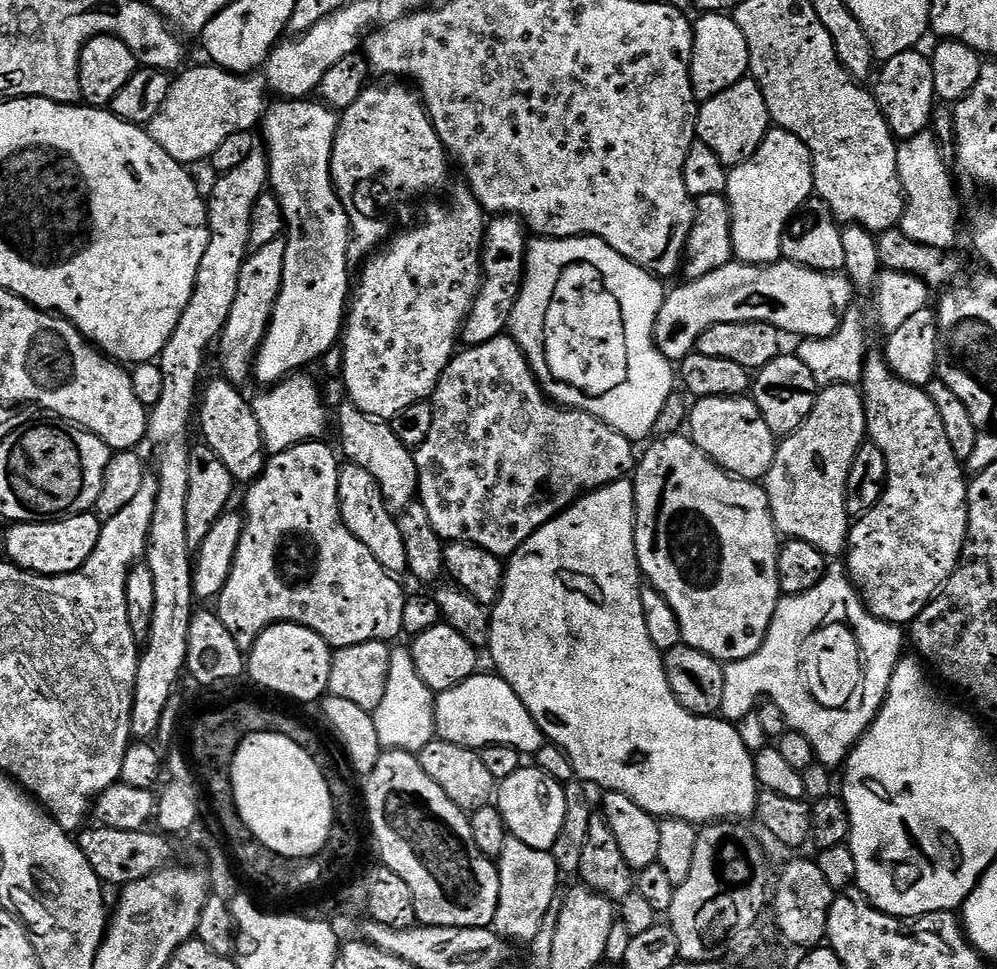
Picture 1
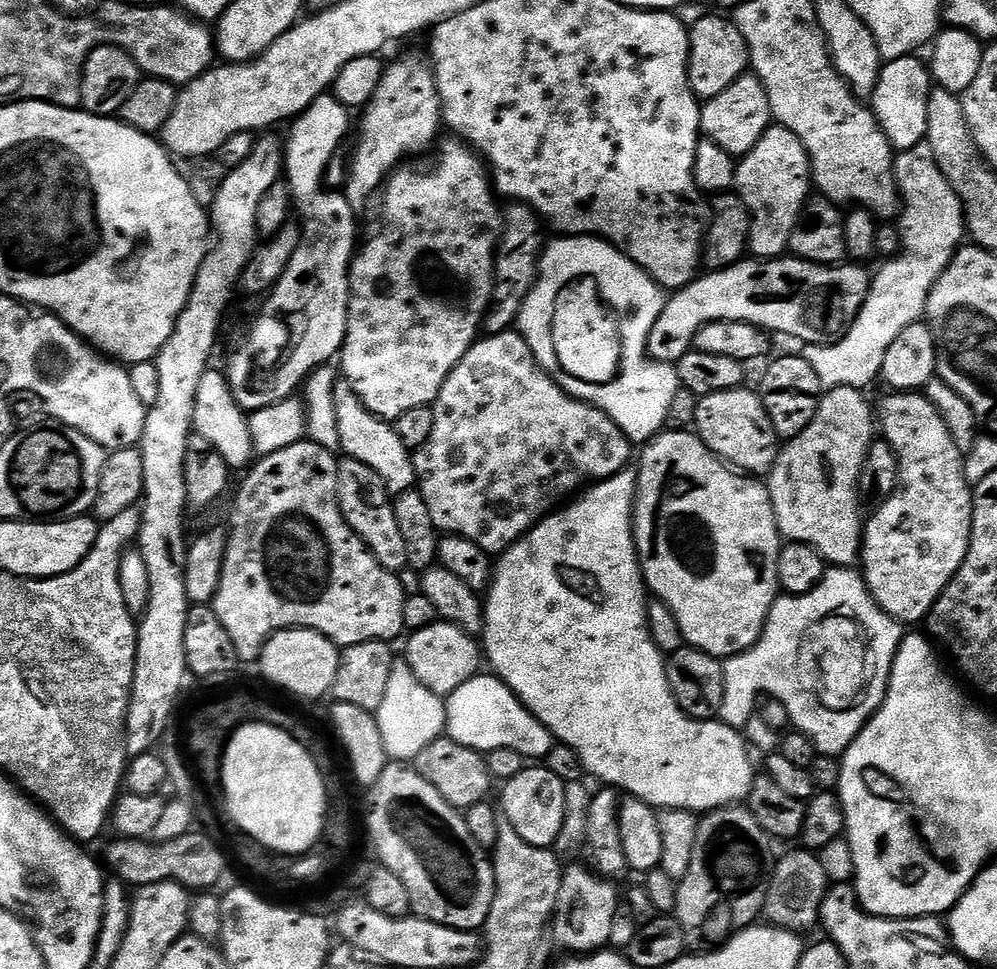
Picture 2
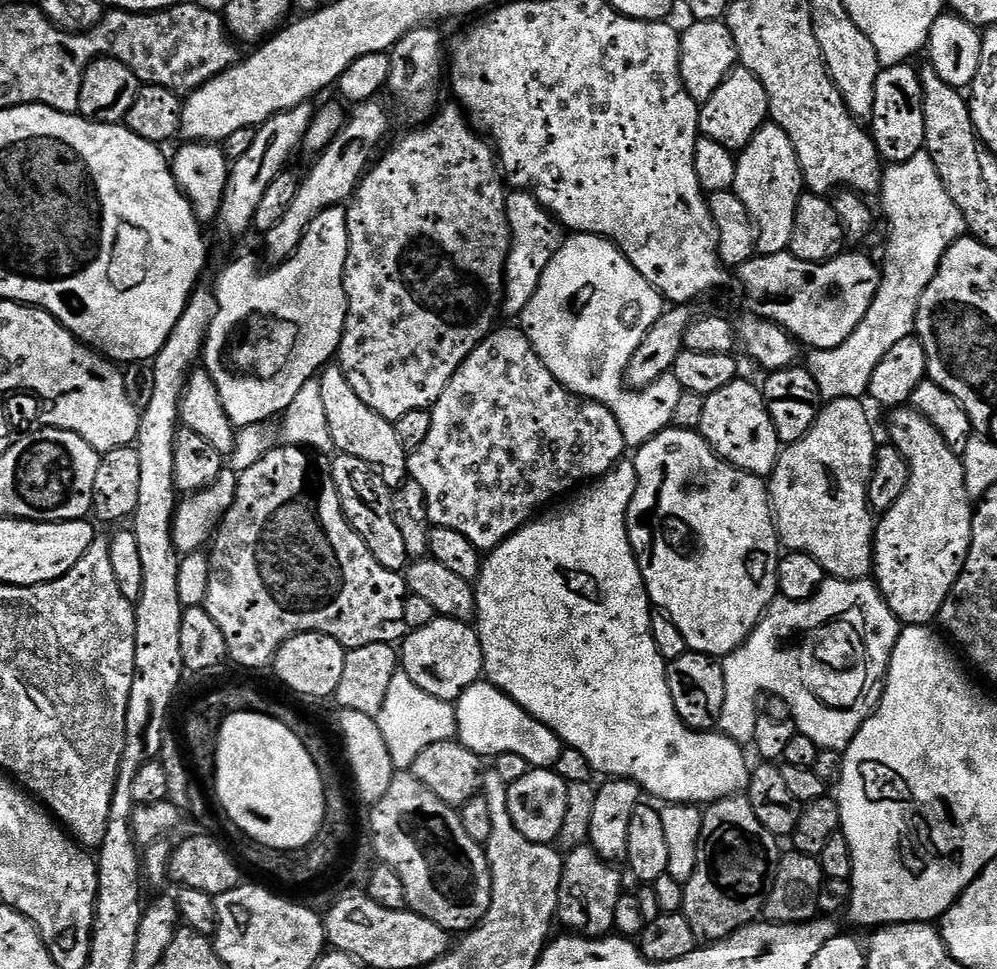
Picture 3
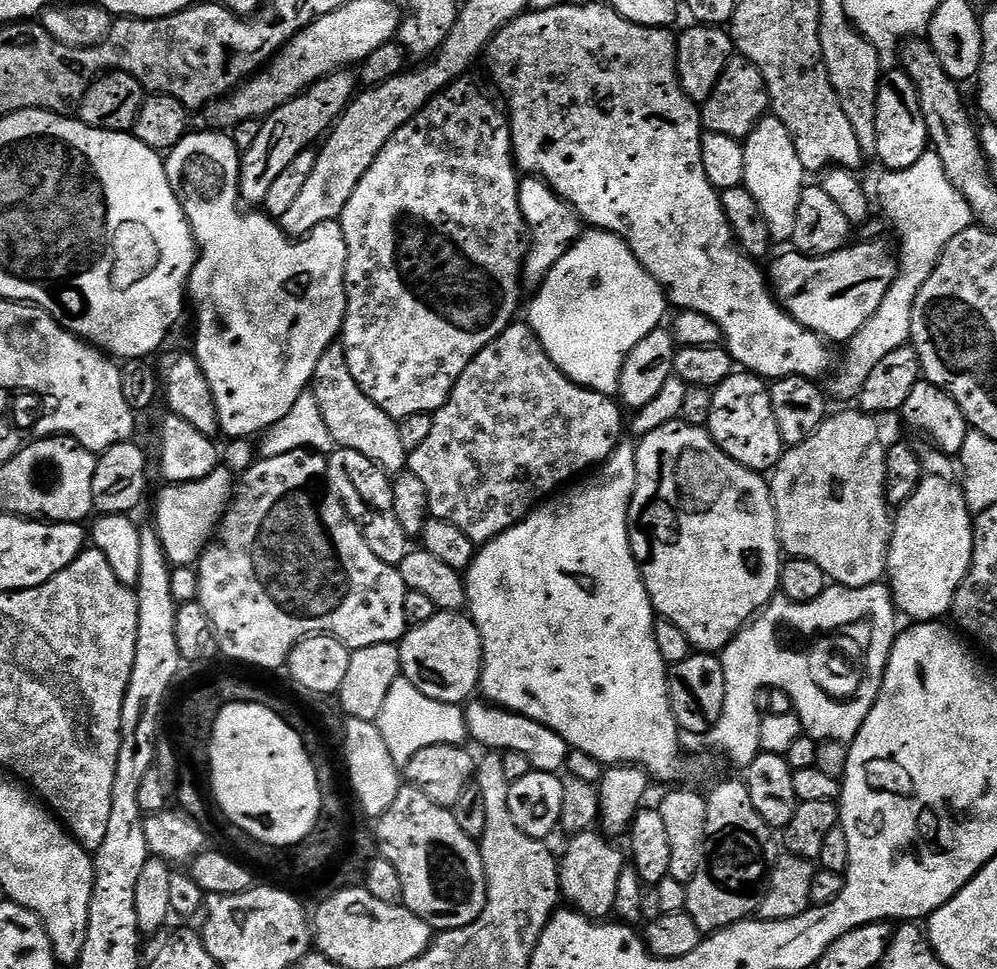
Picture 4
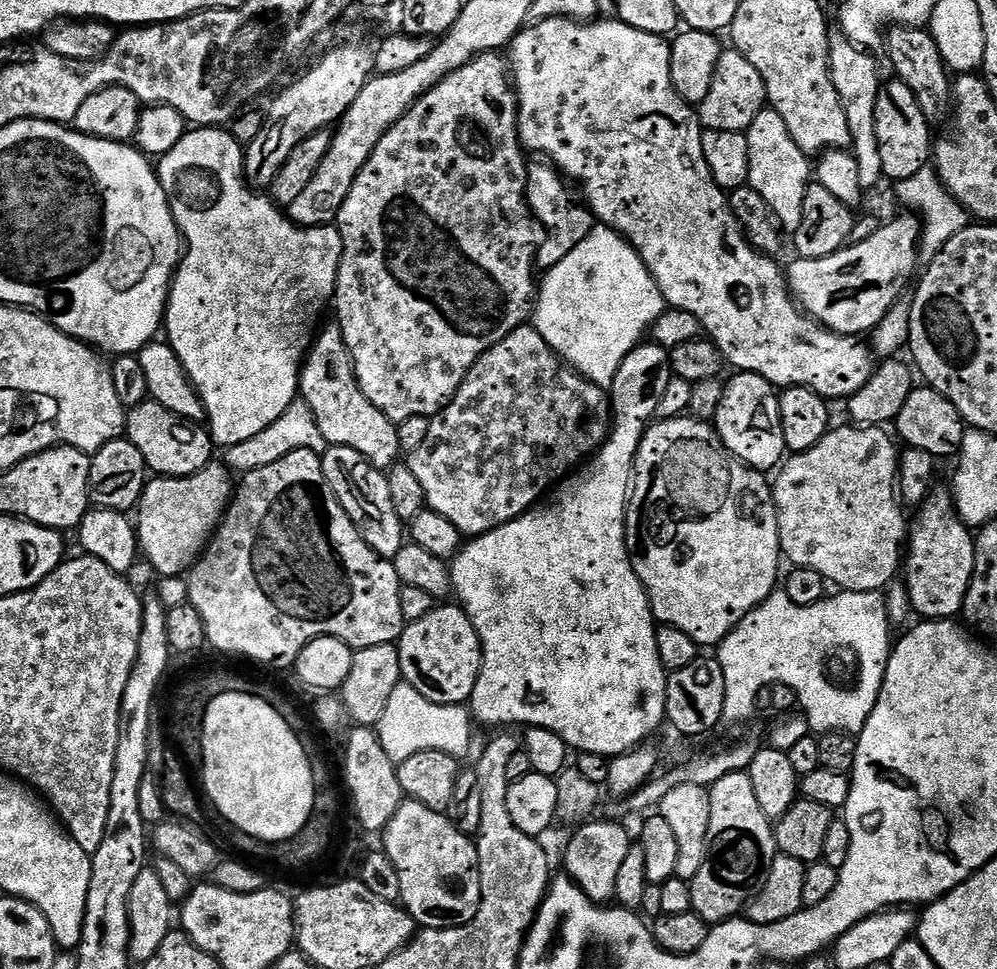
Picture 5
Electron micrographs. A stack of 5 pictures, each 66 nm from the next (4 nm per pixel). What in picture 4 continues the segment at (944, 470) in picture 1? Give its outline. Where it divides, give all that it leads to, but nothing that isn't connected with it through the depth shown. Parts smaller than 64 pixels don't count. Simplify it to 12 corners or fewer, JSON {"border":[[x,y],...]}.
{"border":[[925,451],[892,521],[901,617],[940,622],[972,565],[957,461]]}

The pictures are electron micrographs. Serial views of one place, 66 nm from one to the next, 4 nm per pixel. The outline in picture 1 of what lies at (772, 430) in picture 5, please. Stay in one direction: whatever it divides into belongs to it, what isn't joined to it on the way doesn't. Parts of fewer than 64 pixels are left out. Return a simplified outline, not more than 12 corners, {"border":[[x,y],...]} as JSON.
{"border":[[747,395],[697,399],[692,441],[741,480],[763,481],[778,437]]}

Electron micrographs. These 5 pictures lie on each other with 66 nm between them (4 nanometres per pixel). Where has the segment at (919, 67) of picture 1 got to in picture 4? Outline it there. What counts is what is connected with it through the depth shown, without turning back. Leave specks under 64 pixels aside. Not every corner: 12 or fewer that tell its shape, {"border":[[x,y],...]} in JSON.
{"border":[[885,71],[878,86],[875,159],[914,166],[929,148],[914,82]]}

